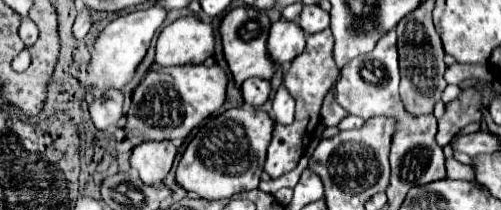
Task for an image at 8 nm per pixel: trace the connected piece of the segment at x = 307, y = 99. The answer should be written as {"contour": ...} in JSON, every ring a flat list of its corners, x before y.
{"contour":[[329,29,309,35,305,51,299,57,293,59,293,63,291,63,291,67,289,67,285,79,283,79,283,85,289,89,289,93,297,101,297,109,295,109,295,119,293,119,291,125,275,123,273,141,269,145,267,161,265,161,265,171,271,175,271,179,277,179,283,173,297,167,301,155,307,151,307,147,313,139,313,133,317,131,317,127,321,123,319,109,321,109,323,97,327,95,327,91,335,85,335,81,339,77,339,69,335,65,335,59,331,57,331,49,333,49,333,41,331,41]]}

